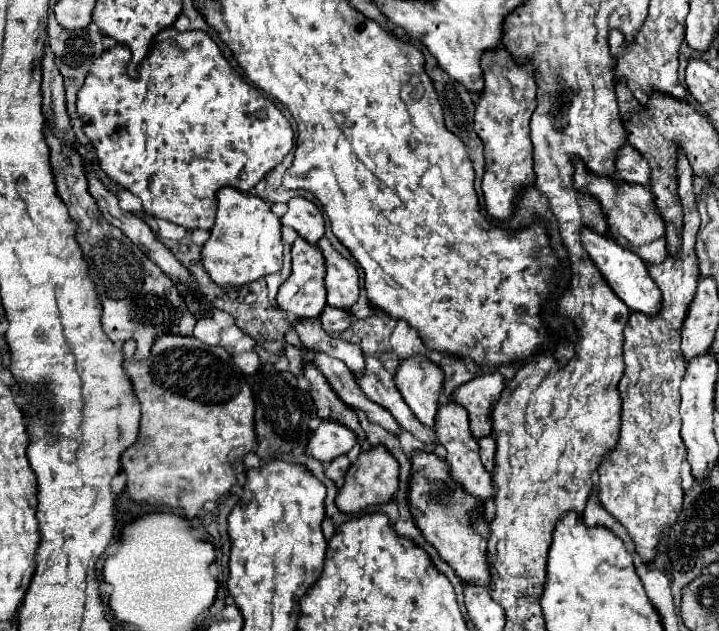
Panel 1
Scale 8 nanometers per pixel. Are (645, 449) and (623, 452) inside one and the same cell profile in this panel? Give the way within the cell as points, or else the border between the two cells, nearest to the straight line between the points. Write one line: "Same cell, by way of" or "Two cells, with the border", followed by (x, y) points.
Same cell, by way of (634, 450)

